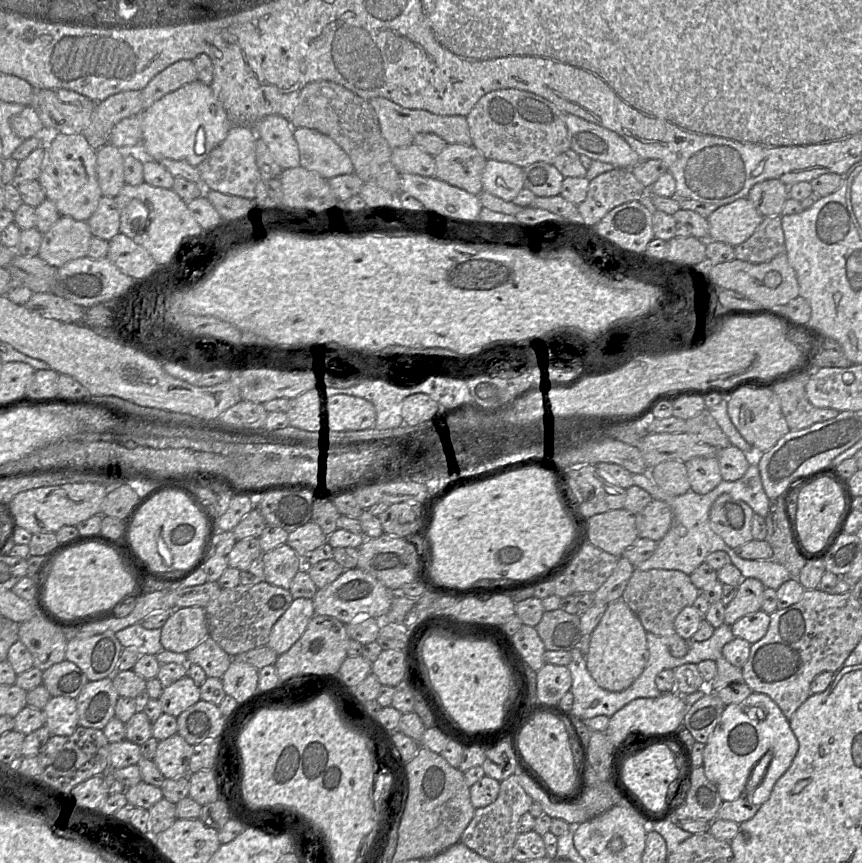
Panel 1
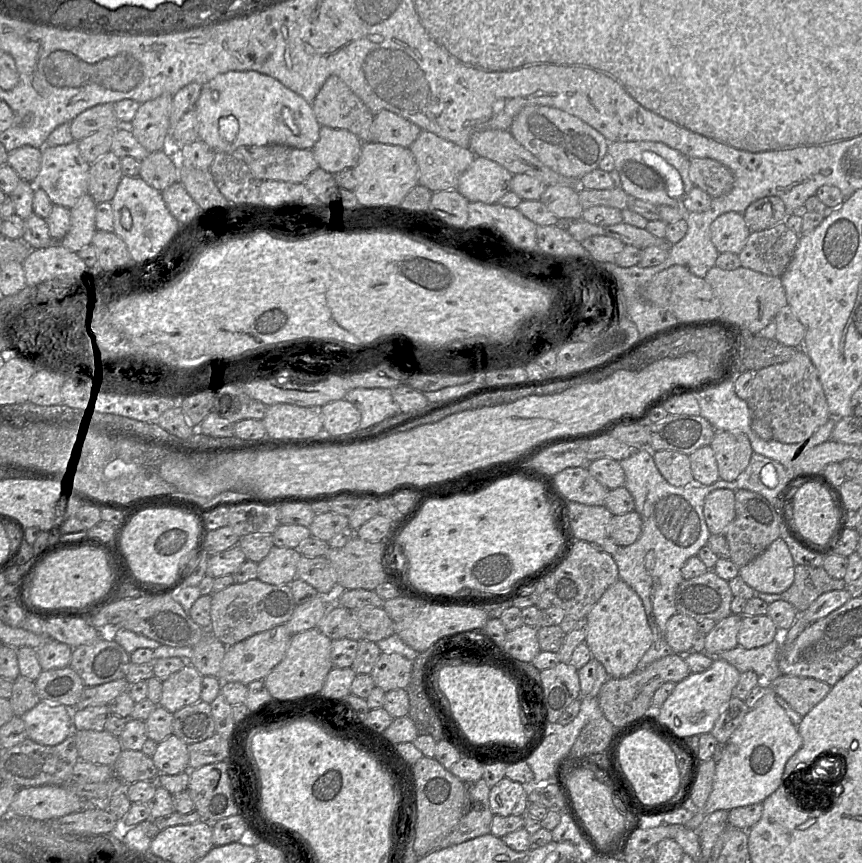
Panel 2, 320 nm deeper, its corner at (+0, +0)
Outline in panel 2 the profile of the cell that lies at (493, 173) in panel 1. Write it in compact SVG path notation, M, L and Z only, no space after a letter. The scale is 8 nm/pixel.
M476 156L461 175L456 190L468 202L496 204L511 191L513 175L498 163Z

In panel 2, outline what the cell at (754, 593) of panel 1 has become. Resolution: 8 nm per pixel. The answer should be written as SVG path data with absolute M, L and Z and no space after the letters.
M730 614L717 621L713 629L705 636L704 653L716 656L723 651L735 648L738 645L740 622L741 615L738 614Z

